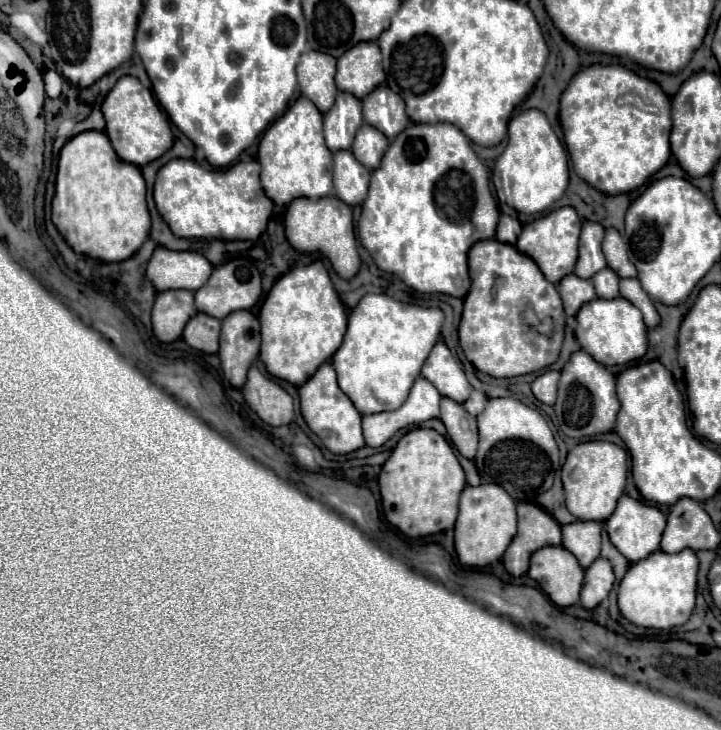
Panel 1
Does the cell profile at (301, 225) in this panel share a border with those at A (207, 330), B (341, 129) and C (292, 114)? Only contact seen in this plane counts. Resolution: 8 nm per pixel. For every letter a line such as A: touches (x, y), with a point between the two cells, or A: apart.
A: apart
B: apart
C: touches (308, 199)

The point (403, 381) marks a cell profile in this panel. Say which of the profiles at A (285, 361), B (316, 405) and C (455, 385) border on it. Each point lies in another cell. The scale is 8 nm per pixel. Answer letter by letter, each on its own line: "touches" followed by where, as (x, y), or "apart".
A: touches (343, 337)
B: touches (342, 390)
C: touches (428, 356)

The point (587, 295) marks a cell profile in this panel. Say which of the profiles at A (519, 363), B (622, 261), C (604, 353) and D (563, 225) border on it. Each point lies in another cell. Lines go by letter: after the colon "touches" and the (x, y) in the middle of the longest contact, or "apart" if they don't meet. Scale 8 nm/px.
A: touches (561, 301)
B: apart
C: touches (583, 305)
D: touches (564, 276)

